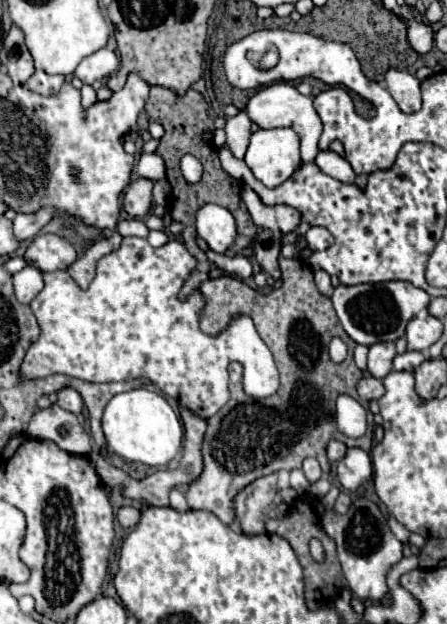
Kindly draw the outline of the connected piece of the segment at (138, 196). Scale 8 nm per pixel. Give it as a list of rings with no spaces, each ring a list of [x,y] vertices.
[[[137,179],[127,187],[125,197],[123,197],[123,209],[129,217],[141,219],[149,213],[151,203],[153,203],[151,189],[153,189],[153,181],[149,179]]]

